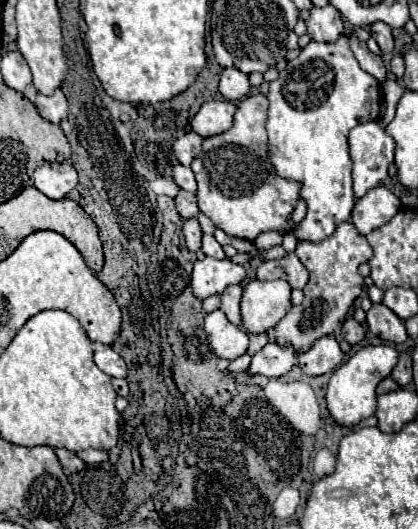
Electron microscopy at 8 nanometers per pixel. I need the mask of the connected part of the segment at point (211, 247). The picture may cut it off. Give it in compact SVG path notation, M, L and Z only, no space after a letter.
M205 234L203 236L203 248L201 248L207 256L213 256L213 258L225 258L225 252L223 252L223 246L215 240L215 236L209 236Z

